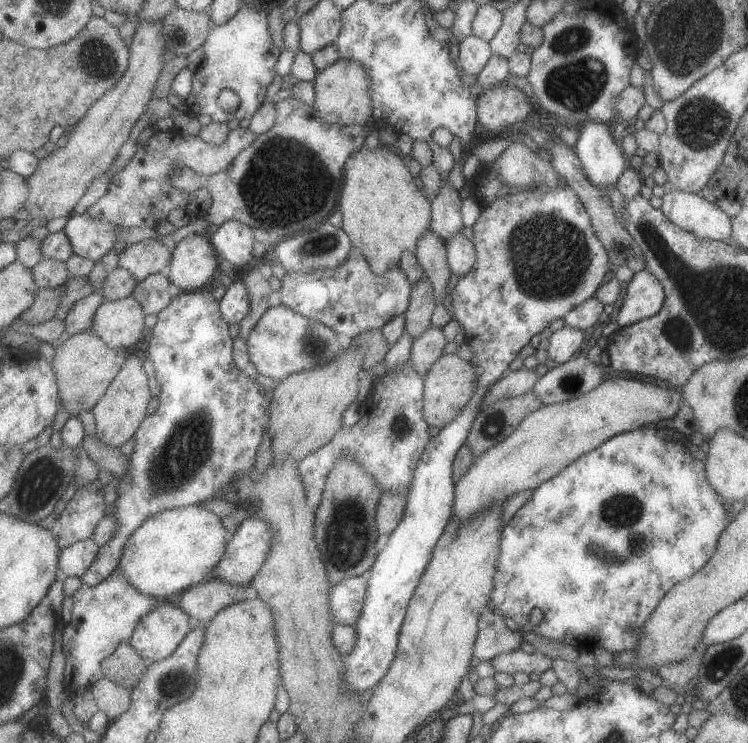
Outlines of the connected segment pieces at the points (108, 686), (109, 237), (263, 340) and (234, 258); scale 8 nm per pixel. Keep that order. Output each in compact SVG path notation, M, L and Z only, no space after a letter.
M104 677L93 688L98 699L98 704L110 720L121 717L132 708L133 690L114 682L111 678Z
M89 212L72 216L66 226L76 254L95 263L116 248L120 228L108 220L98 220Z
M284 304L272 307L262 317L250 334L248 344L252 360L261 374L279 381L285 381L292 374L330 364L338 354L346 352L333 328Z
M230 220L213 235L220 259L229 260L236 268L255 263L256 228L238 220Z

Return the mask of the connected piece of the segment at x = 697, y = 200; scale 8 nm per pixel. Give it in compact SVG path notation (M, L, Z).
M676 188L662 196L661 210L670 222L707 241L726 241L732 236L732 217L724 210L702 198L699 193L682 192Z

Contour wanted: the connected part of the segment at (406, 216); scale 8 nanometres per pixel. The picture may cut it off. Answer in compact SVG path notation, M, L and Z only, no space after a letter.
M378 145L374 150L362 146L362 150L354 153L350 166L346 166L346 190L342 189L342 206L340 212L344 216L342 228L352 239L354 249L361 251L368 259L373 273L377 275L386 274L394 266L400 266L400 258L405 252L415 254L418 241L428 230L432 222L432 204L424 191L418 189L414 176L391 147Z

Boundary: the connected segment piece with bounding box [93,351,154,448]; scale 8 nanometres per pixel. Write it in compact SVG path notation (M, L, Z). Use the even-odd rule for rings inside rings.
M133 351L124 370L110 387L109 393L102 397L93 410L97 416L97 436L106 444L121 448L123 444L137 437L144 421L150 416L150 405L154 398L150 378L144 368L144 356Z

